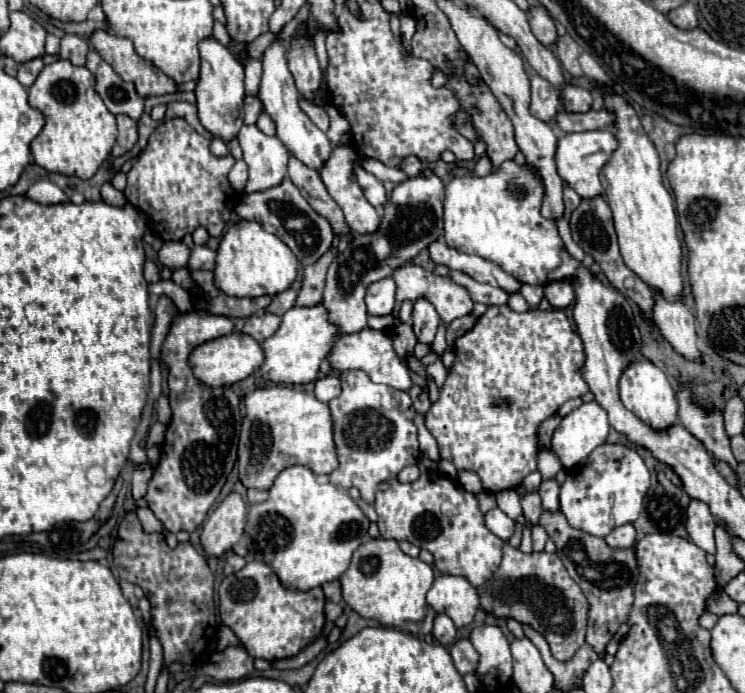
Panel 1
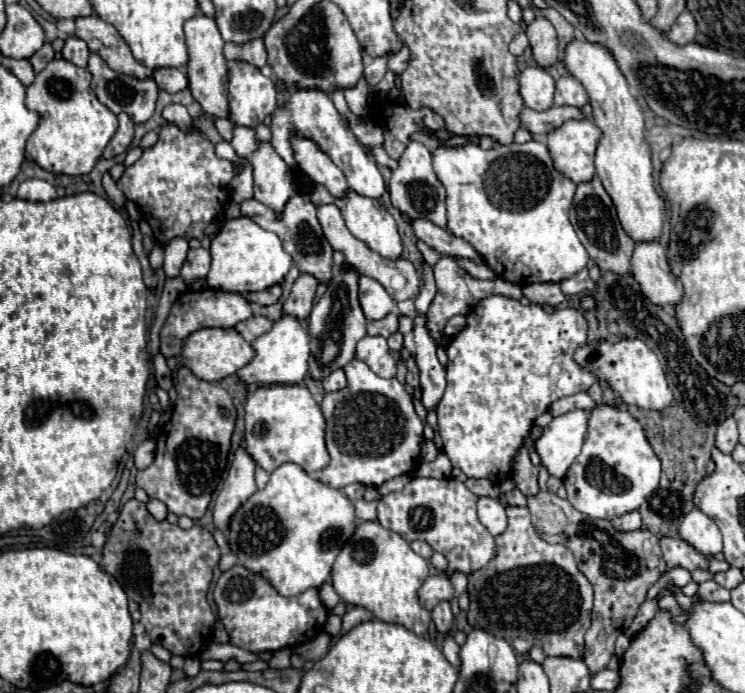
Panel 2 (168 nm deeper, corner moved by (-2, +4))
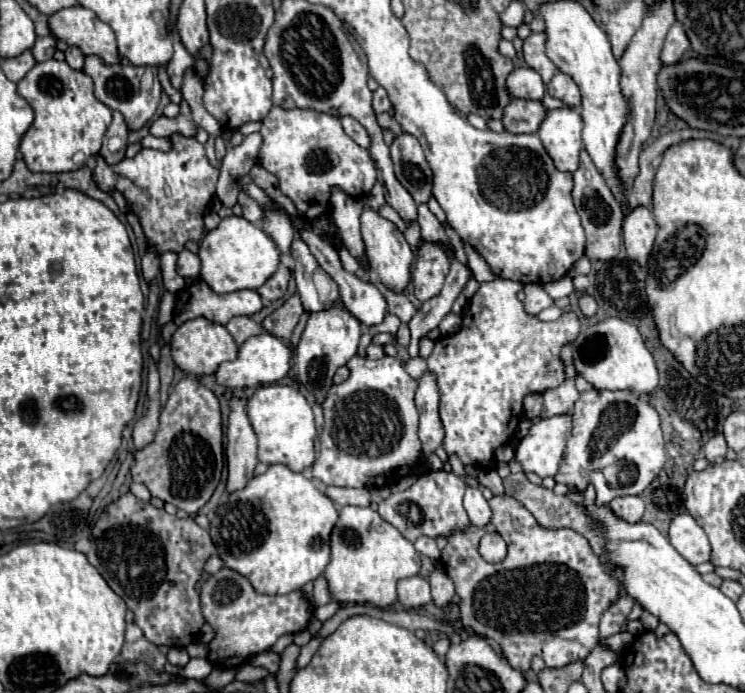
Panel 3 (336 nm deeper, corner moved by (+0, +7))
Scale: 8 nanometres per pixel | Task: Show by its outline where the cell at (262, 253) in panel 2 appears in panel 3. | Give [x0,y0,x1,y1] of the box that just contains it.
[199,217,281,293]

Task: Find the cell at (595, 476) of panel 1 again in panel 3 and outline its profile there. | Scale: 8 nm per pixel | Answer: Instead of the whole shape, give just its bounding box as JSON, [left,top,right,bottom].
[554,389,667,503]

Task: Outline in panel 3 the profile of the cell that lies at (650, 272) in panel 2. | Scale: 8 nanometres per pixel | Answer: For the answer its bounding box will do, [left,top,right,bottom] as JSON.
[623,207,657,265]

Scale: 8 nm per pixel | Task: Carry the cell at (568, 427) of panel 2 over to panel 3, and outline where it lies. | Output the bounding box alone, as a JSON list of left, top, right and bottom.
[515,415,571,479]

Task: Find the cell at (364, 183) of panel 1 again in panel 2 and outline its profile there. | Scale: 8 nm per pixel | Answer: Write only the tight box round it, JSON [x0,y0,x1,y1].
[271,88,385,198]

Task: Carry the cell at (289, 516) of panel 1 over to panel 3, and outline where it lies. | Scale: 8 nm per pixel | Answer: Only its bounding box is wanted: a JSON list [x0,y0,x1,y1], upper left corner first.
[209,465,339,595]

